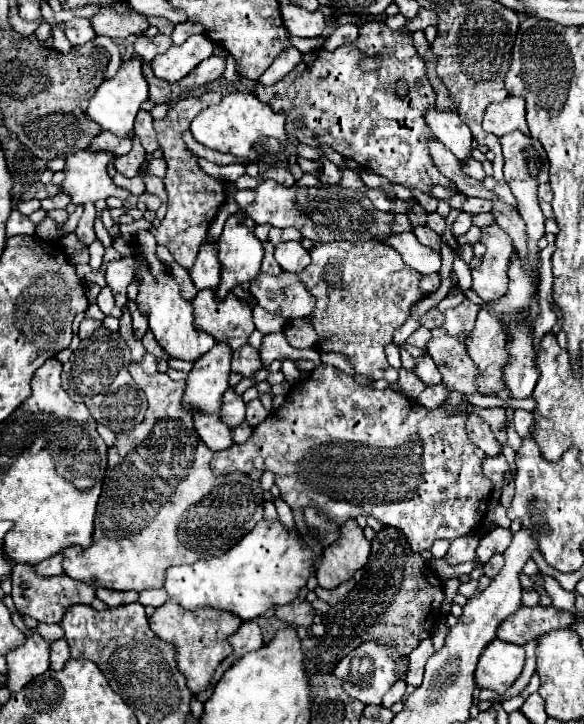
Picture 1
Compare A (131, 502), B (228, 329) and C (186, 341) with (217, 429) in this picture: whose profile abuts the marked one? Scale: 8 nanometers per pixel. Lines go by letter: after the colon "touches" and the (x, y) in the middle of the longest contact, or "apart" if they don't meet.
A: touches (201, 438)
B: apart
C: apart

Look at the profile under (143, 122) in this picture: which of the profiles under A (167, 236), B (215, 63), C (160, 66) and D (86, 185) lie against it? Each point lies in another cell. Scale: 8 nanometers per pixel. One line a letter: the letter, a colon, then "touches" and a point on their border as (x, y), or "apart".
A: touches (155, 134)
B: apart
C: apart
D: apart

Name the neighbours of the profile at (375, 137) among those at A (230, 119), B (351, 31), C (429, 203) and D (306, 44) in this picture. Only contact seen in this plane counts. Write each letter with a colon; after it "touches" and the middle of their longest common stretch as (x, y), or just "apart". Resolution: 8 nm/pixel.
A: touches (278, 112)
B: touches (343, 44)
C: touches (419, 189)
D: touches (312, 51)

